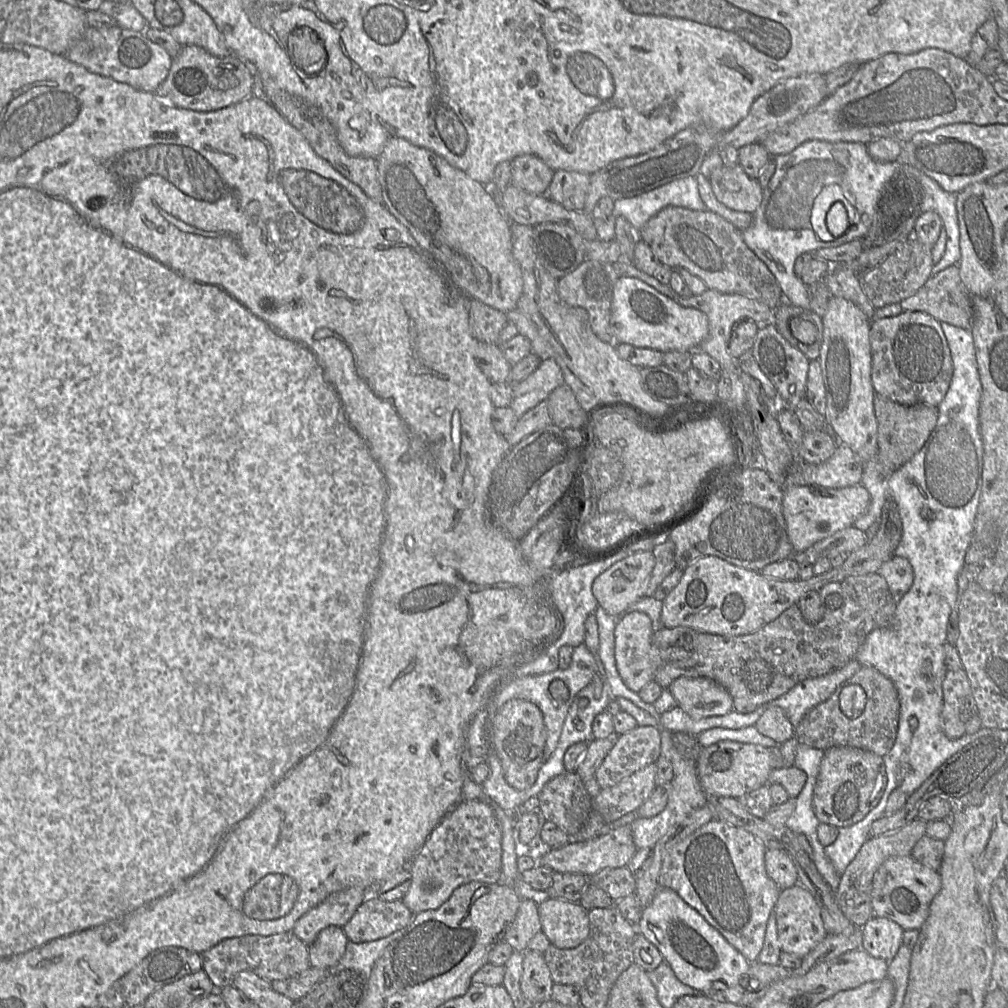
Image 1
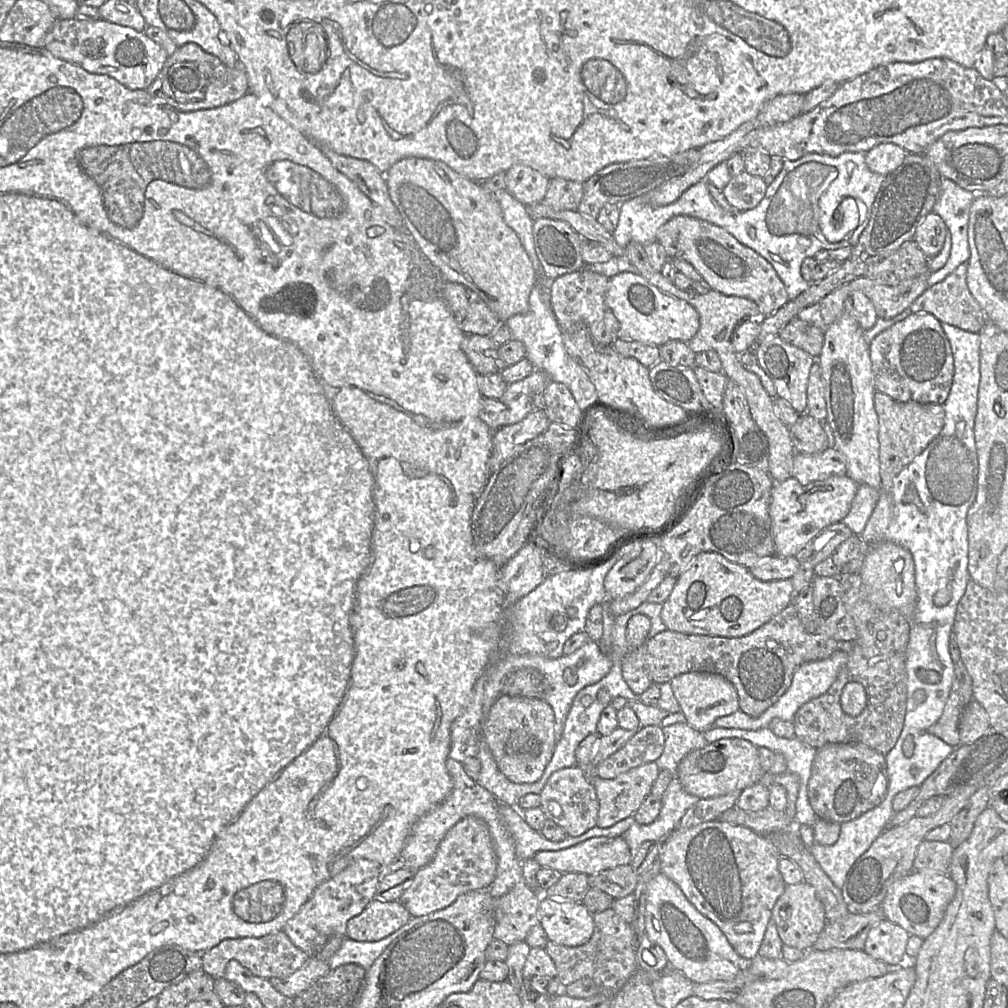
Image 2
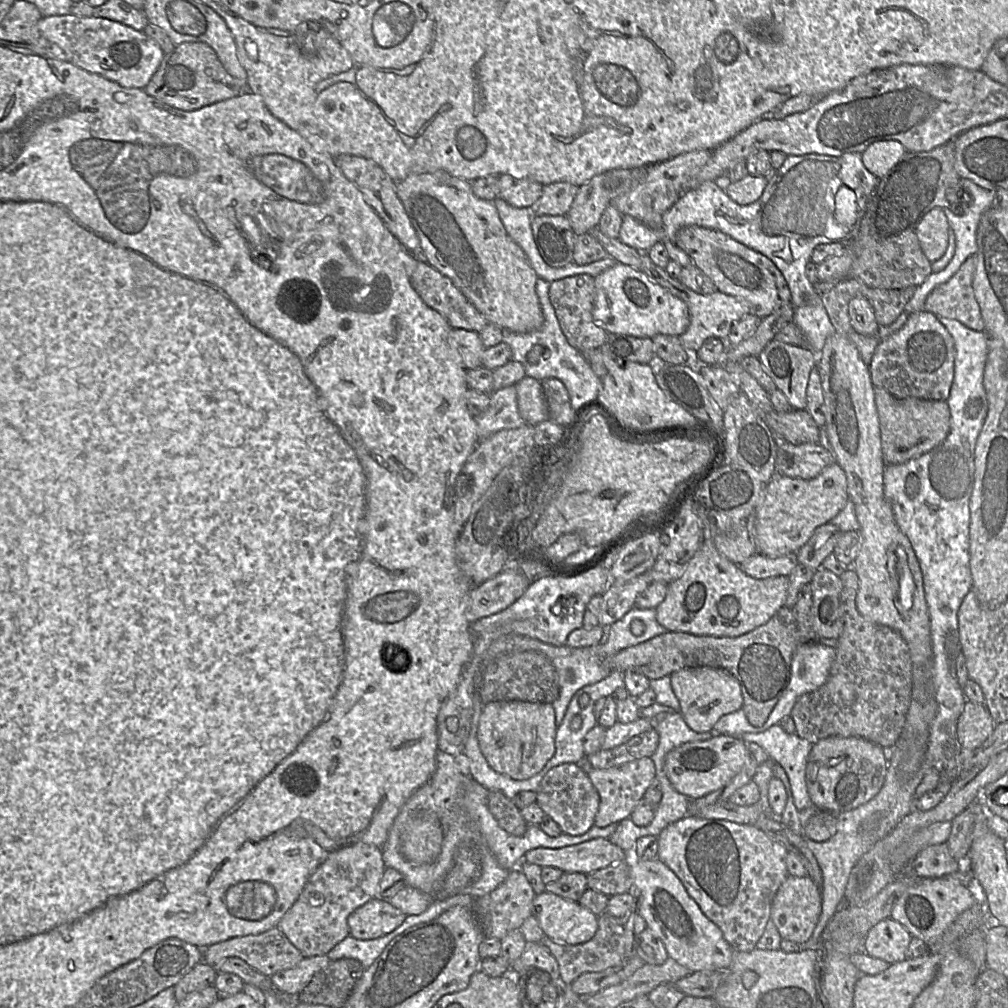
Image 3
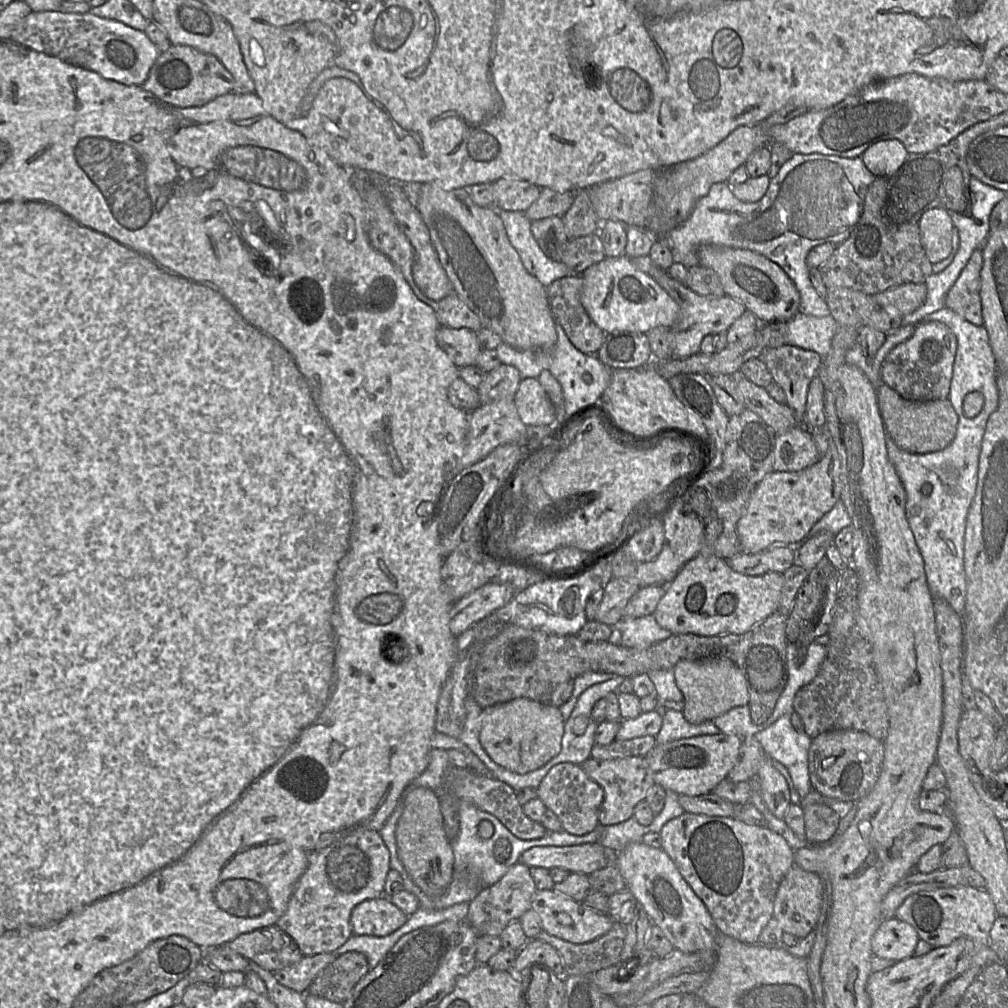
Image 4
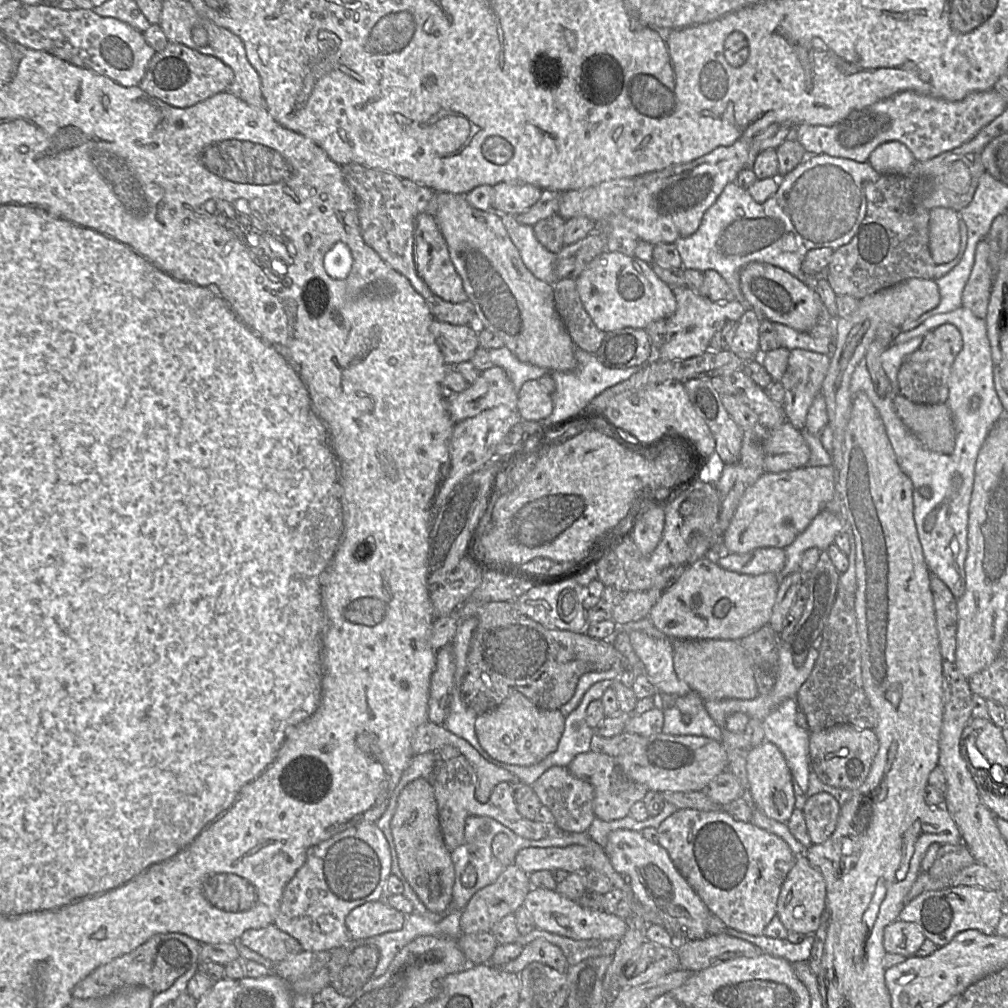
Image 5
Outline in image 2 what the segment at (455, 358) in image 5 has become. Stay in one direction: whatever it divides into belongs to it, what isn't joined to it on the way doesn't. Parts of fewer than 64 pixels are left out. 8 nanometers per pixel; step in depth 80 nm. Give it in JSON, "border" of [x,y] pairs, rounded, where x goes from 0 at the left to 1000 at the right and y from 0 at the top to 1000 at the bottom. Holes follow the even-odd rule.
{"border":[[[460,331],[458,347],[465,360],[476,372],[495,370],[494,345],[496,344],[484,333]]]}

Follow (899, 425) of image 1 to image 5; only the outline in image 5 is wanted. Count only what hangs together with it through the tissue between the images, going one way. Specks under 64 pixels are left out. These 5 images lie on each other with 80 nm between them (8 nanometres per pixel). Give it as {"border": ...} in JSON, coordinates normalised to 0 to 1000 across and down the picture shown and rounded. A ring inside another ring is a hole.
{"border":[[[891,391],[886,402],[890,413],[917,444],[933,450],[945,447],[947,423],[938,400],[908,401]]]}

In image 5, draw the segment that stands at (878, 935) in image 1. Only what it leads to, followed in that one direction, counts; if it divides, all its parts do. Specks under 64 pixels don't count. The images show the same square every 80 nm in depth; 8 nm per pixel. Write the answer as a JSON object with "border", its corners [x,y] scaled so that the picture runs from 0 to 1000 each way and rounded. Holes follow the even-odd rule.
{"border":[[[890,912],[881,917],[876,926],[876,939],[879,945],[897,949],[908,948],[919,930],[914,922],[905,915]]]}

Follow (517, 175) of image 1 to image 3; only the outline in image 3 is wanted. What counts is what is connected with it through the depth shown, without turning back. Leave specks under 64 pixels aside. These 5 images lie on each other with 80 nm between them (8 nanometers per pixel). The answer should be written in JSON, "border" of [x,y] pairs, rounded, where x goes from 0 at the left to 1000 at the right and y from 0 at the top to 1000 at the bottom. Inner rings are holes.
{"border":[[[501,172],[495,175],[495,195],[515,206],[528,206],[537,195],[540,184],[524,177]]]}

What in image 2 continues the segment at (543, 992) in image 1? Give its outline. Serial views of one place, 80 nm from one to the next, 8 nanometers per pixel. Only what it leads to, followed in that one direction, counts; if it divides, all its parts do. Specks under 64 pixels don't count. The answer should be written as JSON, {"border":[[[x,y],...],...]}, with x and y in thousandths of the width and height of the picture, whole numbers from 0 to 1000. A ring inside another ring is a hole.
{"border":[[[527,940],[522,950],[518,969],[528,972],[538,969],[542,972],[542,985],[552,988],[558,985],[558,976],[553,967],[551,956],[540,940]]]}

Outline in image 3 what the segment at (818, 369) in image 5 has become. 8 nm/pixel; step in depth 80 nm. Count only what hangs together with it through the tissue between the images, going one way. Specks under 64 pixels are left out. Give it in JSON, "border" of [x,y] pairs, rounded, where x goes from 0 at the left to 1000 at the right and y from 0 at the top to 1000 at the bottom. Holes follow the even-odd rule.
{"border":[[[769,336],[752,352],[758,368],[788,407],[800,407],[800,387],[809,353],[802,343],[789,343]]]}

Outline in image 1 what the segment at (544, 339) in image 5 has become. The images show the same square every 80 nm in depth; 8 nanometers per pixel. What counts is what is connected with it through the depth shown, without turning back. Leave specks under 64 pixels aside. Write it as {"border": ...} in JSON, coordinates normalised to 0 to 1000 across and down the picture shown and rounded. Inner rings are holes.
{"border":[[[398,136],[387,137],[377,154],[373,157],[375,179],[379,187],[380,202],[384,207],[402,223],[416,243],[431,254],[439,262],[445,270],[450,282],[464,295],[472,297],[477,301],[496,308],[500,311],[511,308],[513,300],[519,289],[519,274],[515,261],[509,254],[508,250],[508,233],[506,219],[500,213],[491,195],[491,189],[487,185],[482,185],[477,181],[470,179],[458,169],[448,165],[443,159],[427,148],[414,145]]]}

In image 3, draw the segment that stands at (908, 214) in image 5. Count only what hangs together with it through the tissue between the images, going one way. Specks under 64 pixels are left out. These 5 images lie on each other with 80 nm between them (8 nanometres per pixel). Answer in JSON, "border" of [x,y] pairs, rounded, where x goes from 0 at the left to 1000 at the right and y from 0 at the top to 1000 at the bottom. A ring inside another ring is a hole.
{"border":[[[862,203],[855,216],[850,234],[839,240],[838,250],[833,254],[820,256],[811,263],[811,275],[813,280],[833,280],[838,277],[850,277],[864,286],[898,287],[911,285],[925,271],[924,260],[919,256],[908,230],[892,237],[872,241],[862,233]]]}

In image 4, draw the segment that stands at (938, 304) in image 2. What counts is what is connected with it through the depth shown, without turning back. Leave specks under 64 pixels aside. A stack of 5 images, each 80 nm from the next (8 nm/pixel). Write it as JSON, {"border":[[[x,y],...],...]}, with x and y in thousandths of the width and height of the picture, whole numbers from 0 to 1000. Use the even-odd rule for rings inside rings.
{"border":[[[972,245],[965,249],[959,263],[938,296],[938,306],[968,323],[976,322],[972,295],[974,264],[975,251]]]}

